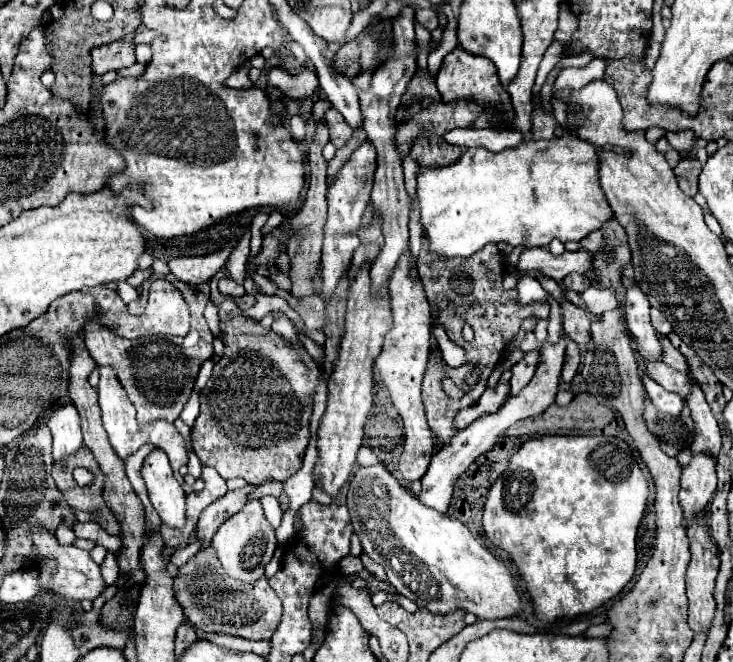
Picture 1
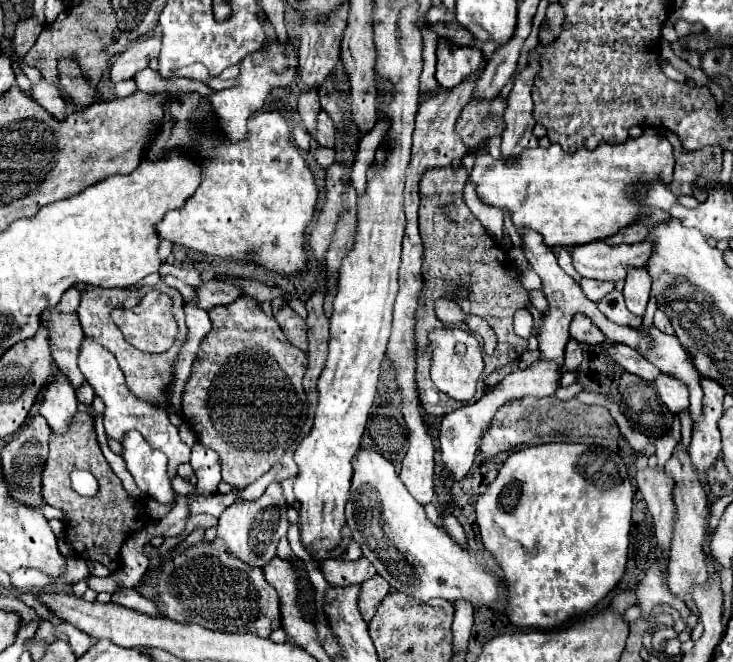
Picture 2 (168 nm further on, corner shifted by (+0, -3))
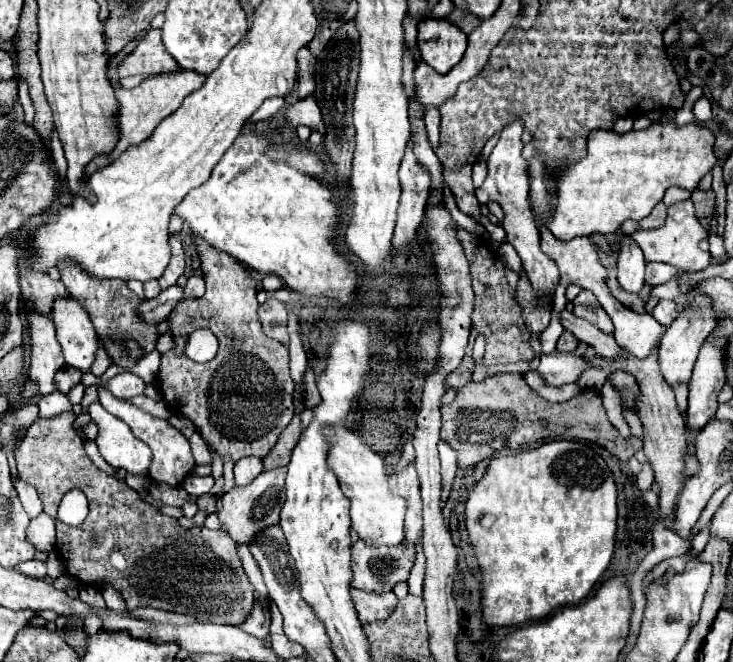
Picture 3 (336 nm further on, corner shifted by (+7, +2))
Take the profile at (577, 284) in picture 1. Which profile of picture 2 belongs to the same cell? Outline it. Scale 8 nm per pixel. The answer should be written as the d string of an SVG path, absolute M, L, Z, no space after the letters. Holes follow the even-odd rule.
M582 278L580 286L592 302L598 302L600 298L606 296L606 292L614 290L614 282L600 282L600 280L590 280L590 278Z

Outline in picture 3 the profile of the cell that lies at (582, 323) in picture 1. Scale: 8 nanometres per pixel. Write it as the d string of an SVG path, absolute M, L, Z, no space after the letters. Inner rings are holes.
M583 289L583 291L579 293L579 303L575 305L573 313L575 313L577 317L589 319L589 321L591 321L593 325L597 325L601 331L605 331L605 333L613 333L613 323L611 323L609 315L601 309L601 305L597 303L597 299L593 297L591 291Z

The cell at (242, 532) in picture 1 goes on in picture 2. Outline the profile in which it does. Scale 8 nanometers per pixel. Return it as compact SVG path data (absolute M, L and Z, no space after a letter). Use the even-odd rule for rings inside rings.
M274 482L266 488L266 492L258 500L254 502L238 500L232 506L228 506L220 516L216 536L228 544L228 552L232 556L236 556L238 560L244 560L246 564L264 568L264 564L268 564L276 556L276 544L280 536L284 536L288 530L286 508L288 504L284 500L282 486Z

